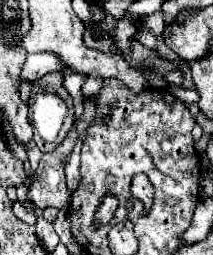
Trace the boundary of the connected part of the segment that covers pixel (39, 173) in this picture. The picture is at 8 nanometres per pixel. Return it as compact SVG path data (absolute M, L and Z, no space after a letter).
M91 100L91 102L85 102L85 112L83 112L81 120L75 122L75 126L71 128L67 138L53 152L41 156L39 166L37 166L31 186L29 186L29 190L31 190L29 200L33 204L41 204L41 208L45 208L45 206L67 208L71 204L71 194L65 186L63 164L65 164L67 156L73 152L73 146L75 146L79 134L89 128L93 118L95 118L95 102Z

